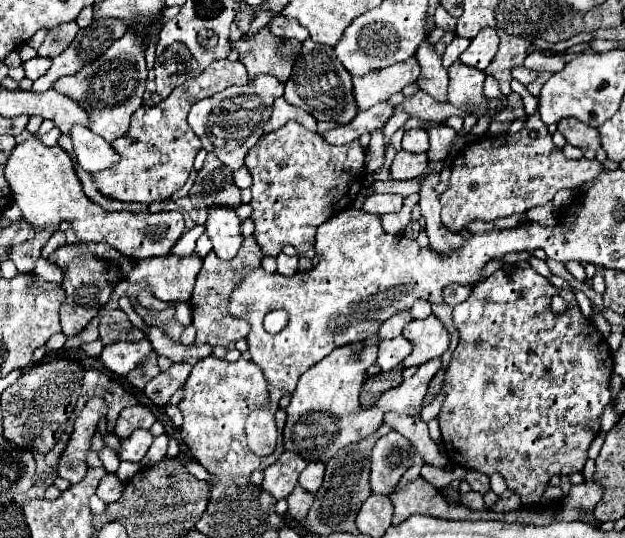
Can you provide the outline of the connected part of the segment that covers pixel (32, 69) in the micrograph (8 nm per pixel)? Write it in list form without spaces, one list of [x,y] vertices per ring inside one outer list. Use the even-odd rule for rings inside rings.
[[[37,55],[37,57],[29,59],[29,61],[25,61],[23,67],[25,67],[25,75],[27,75],[29,79],[37,79],[39,75],[45,75],[45,73],[47,73],[47,69],[51,67],[51,59]]]

